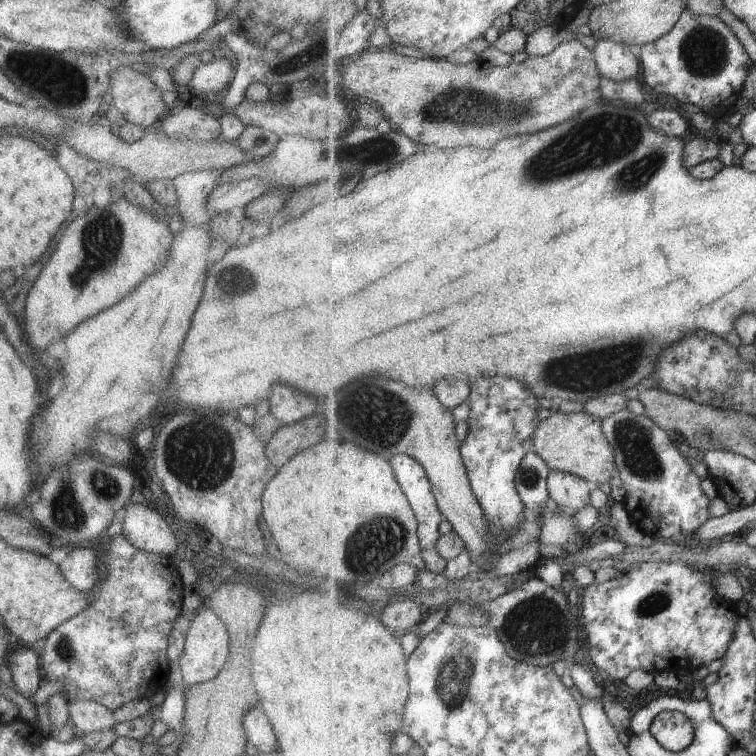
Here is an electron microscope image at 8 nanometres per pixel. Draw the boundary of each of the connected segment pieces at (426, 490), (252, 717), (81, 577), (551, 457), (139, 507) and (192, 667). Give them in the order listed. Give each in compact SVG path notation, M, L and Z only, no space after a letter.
M398 454L389 459L390 463L394 465L396 475L398 476L399 484L402 484L403 490L406 492L407 498L410 500L416 515L418 516L418 533L420 544L422 545L423 562L425 569L435 574L442 574L443 570L447 568L448 560L445 560L439 554L437 543L441 538L442 533L439 532L439 524L443 522L444 514L438 506L438 501L435 498L434 486L431 484L430 476L426 468L419 464L412 456L405 454Z
M257 704L243 716L243 732L247 736L248 743L255 746L257 755L277 750L273 728Z
M91 547L73 548L58 564L61 576L75 586L75 590L85 592L93 588L97 581L97 554Z
M559 410L548 419L542 420L538 431L533 433L533 442L533 452L537 452L543 460L546 460L552 470L573 473L589 482L597 484L609 482L613 476L618 474L614 447L607 438L606 432L603 432L603 419L592 414L587 414L583 411L564 413Z
M128 502L124 509L121 536L125 537L131 546L146 553L161 554L168 557L172 554L175 555L175 550L177 550L177 542L175 542L176 531L172 531L168 518L164 518L161 513L151 510L151 508L147 508L141 503Z
M210 608L198 609L191 615L182 654L178 658L184 685L199 684L215 678L227 660L228 650L228 632L223 623Z

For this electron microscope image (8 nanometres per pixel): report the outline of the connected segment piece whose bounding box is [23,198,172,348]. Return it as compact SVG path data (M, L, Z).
M126 198L105 208L91 206L61 232L51 256L25 298L23 332L33 348L47 348L59 333L68 335L76 324L113 306L137 288L145 276L163 268L172 234L151 210L137 208Z

